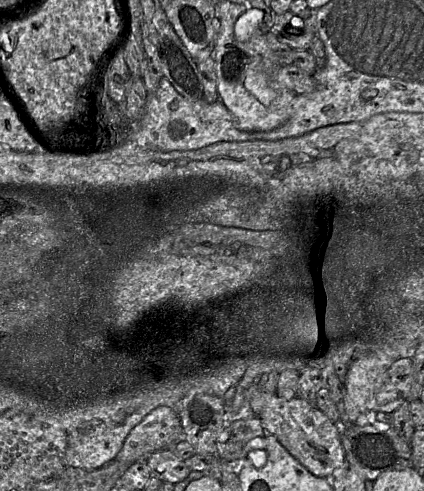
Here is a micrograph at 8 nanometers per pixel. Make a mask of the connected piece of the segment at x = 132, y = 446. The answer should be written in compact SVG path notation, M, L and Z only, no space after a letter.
M159 406L134 426L113 460L120 465L132 465L156 451L172 448L182 437L177 413L167 406Z

